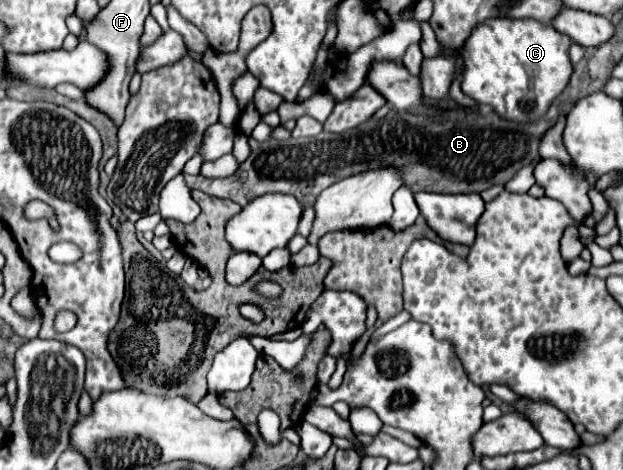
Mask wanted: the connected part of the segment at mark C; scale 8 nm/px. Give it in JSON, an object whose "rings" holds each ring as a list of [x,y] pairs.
{"rings":[[[485,20],[485,24],[477,24],[477,28],[473,28],[461,48],[461,58],[465,62],[461,90],[481,104],[491,104],[495,112],[507,120],[533,122],[547,112],[553,98],[561,94],[571,78],[573,66],[567,54],[569,46],[569,36],[557,32],[553,26],[545,28],[545,24],[537,24],[537,20]]]}

